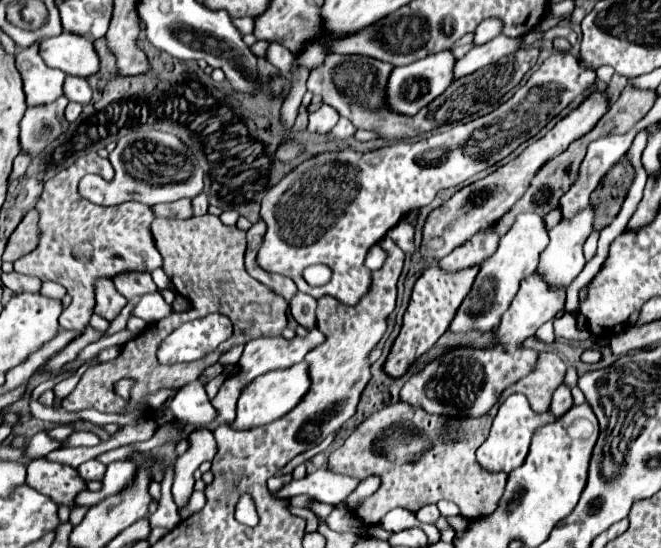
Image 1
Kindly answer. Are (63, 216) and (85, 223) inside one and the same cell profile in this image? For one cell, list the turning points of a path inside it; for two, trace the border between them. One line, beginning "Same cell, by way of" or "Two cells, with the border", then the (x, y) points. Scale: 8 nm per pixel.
Same cell, by way of (74, 225)

